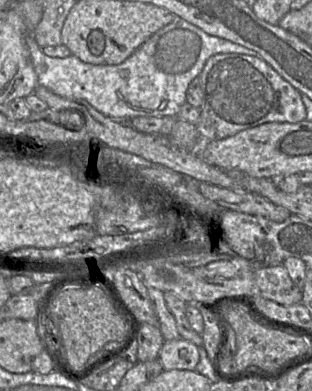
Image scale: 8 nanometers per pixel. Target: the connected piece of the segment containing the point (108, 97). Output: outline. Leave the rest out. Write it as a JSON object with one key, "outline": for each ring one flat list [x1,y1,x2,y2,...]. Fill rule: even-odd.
{"outline":[[175,17,170,24,150,36,124,62,118,65,89,64,82,62,74,55,66,58,49,57,42,52,32,33,27,35,27,48,37,75,38,86,43,86,54,94,70,100,84,99,103,115,116,120,131,120,138,116,177,118,181,106,186,103,189,84,193,79,199,77,210,57,227,53,259,56,257,52,249,48,209,35,180,17]]}

